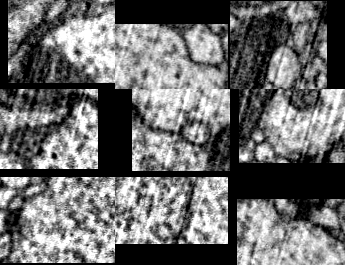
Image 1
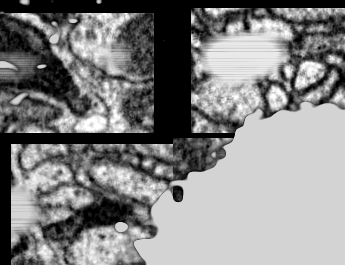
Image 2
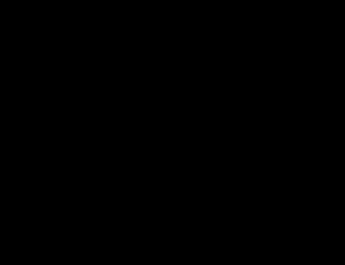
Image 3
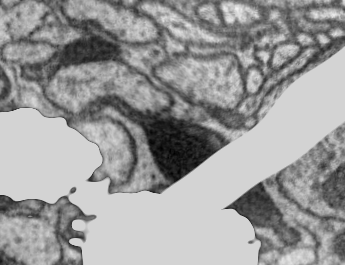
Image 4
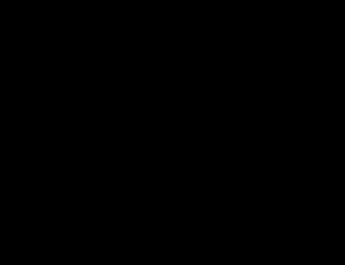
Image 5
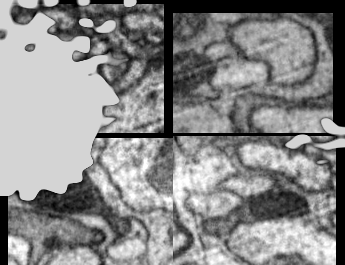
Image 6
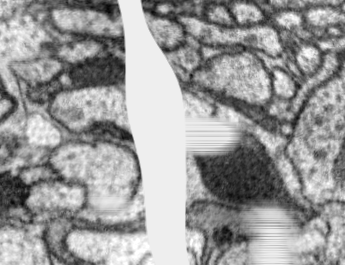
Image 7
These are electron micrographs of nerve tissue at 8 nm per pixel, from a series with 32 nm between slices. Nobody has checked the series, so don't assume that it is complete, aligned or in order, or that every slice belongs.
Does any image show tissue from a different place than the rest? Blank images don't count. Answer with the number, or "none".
1

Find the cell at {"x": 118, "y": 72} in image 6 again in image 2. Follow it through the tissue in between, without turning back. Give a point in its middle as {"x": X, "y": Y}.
{"x": 311, "y": 71}

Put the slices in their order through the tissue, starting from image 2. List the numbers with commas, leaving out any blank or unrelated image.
2, 4, 6, 7

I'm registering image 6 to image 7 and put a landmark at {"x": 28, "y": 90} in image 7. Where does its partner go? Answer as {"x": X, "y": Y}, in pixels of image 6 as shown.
{"x": 205, "y": 224}

